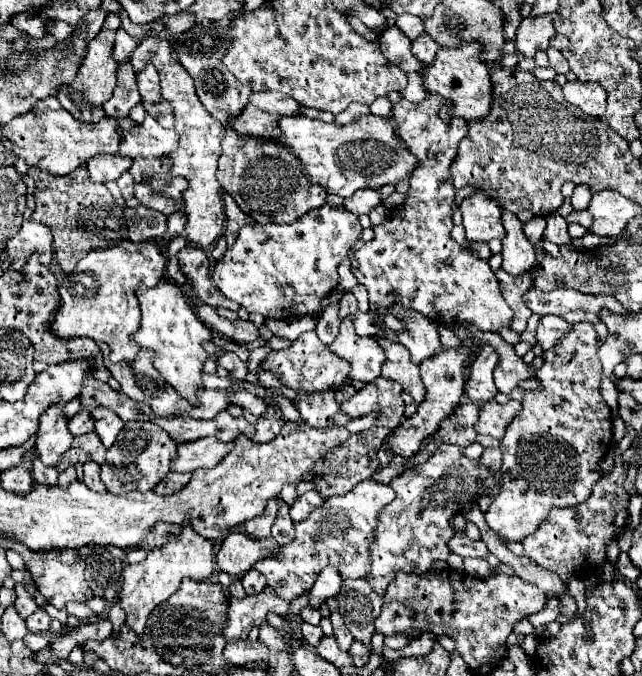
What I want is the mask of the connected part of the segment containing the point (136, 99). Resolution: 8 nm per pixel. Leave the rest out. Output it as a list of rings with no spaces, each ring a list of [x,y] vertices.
[[[120,72],[118,78],[130,78],[130,90],[116,86],[112,92],[112,98],[106,100],[102,104],[104,112],[108,118],[120,118],[120,116],[128,116],[130,110],[142,102],[142,96],[138,94],[138,86],[136,80],[132,78],[132,72]]]

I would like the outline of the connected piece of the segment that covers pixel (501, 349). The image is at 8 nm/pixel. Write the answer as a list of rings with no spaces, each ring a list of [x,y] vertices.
[[[468,326],[468,328],[470,328],[468,338],[472,342],[472,354],[478,354],[478,348],[484,346],[484,344],[490,344],[498,352],[500,362],[494,370],[494,382],[496,382],[500,392],[510,394],[516,386],[520,386],[520,382],[524,382],[528,378],[534,378],[532,366],[528,366],[520,356],[516,356],[514,348],[510,344],[506,344],[500,338],[500,334],[480,332],[474,326]]]

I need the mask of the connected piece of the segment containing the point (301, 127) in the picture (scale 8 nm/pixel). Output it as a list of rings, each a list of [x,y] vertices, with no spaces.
[[[366,114],[354,122],[340,126],[336,122],[326,124],[306,116],[282,118],[282,136],[278,142],[290,146],[300,158],[302,168],[310,182],[324,186],[330,194],[350,196],[362,188],[382,188],[384,184],[398,184],[408,178],[418,166],[418,158],[406,150],[406,144],[394,134],[394,118],[382,118]]]

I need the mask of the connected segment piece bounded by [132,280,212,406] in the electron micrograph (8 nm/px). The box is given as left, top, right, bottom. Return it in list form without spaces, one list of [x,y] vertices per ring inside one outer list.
[[[162,280],[154,288],[138,286],[136,296],[142,308],[142,322],[140,330],[132,334],[132,340],[140,346],[152,348],[156,352],[154,368],[174,390],[178,390],[178,394],[182,394],[182,398],[188,398],[192,406],[198,406],[196,394],[204,390],[202,366],[210,358],[204,348],[204,344],[212,340],[210,328],[206,328],[202,320],[198,320],[194,310],[186,304],[180,286],[172,284],[170,280]]]

